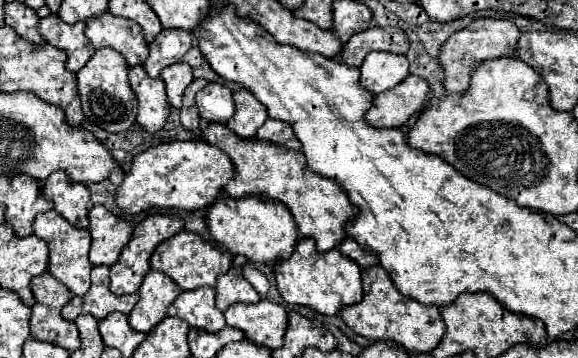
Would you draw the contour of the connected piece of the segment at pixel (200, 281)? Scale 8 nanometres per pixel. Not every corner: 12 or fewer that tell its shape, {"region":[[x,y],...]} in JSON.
{"region":[[181,230],[161,242],[151,268],[181,290],[215,286],[233,256]]}

